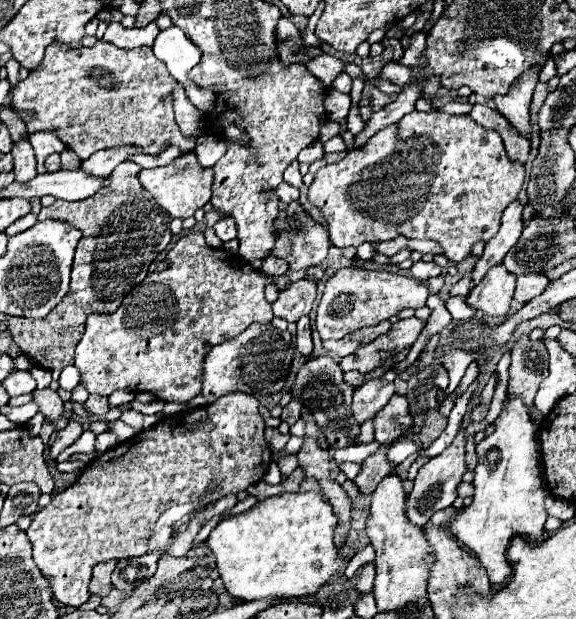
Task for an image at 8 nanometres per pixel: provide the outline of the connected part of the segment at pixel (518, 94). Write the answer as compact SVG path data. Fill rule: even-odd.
M534 64L532 68L528 68L520 78L516 78L516 82L510 86L508 94L496 94L492 100L498 108L498 112L522 134L528 136L530 134L530 118L528 118L528 110L530 110L530 100L532 100L532 92L534 86L538 82L538 72L540 72L540 64Z

